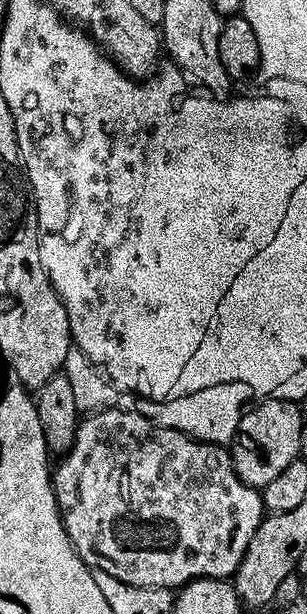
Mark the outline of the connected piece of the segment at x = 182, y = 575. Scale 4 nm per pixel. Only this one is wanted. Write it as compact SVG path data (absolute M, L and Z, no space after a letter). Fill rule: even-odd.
M123 407L106 408L102 411L96 412L94 415L82 422L79 426L79 430L75 435L75 446L62 458L63 461L58 462L57 468L53 473L53 484L55 487L55 498L59 504L59 512L63 514L63 525L67 528L67 534L69 539L73 543L73 547L79 552L79 557L85 562L86 565L90 565L92 570L100 569L101 571L108 572L109 575L115 579L119 579L121 583L132 585L135 588L143 589L169 589L172 591L178 590L184 585L188 585L191 581L197 581L201 577L217 577L220 579L231 579L234 578L235 574L239 572L239 565L243 561L243 556L247 553L247 548L255 532L263 525L265 520L265 510L263 507L263 499L260 490L252 489L250 485L246 485L245 482L240 479L235 470L235 464L231 461L231 454L226 448L223 449L219 445L206 445L206 440L195 440L192 437L187 436L184 433L180 433L178 428L167 429L160 425L155 424L150 418L144 416L138 411L132 411L132 413L126 413Z

